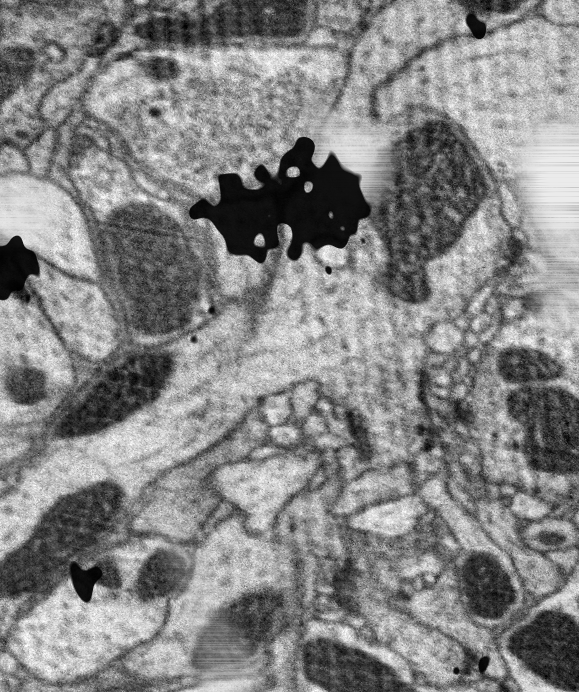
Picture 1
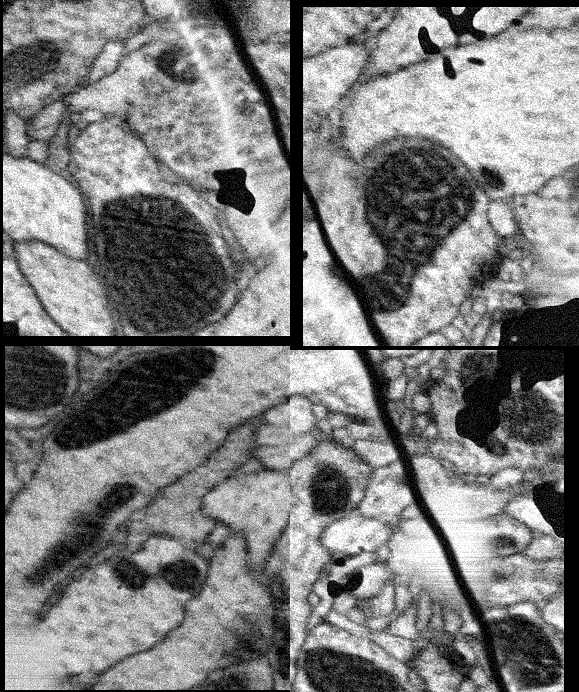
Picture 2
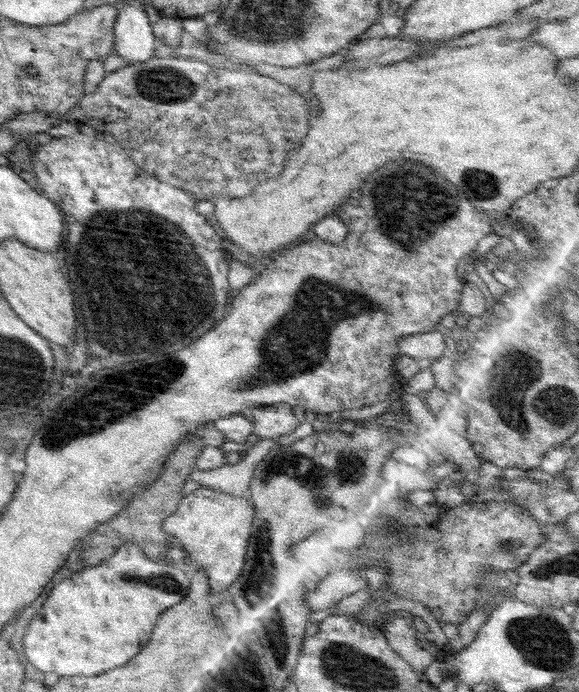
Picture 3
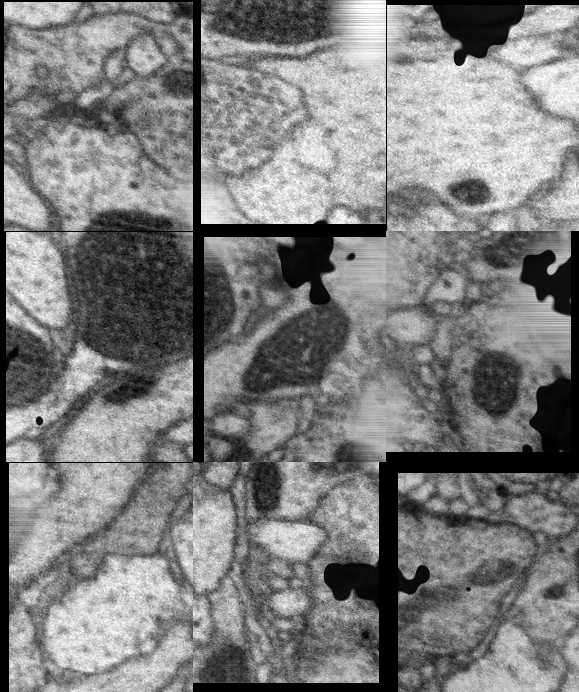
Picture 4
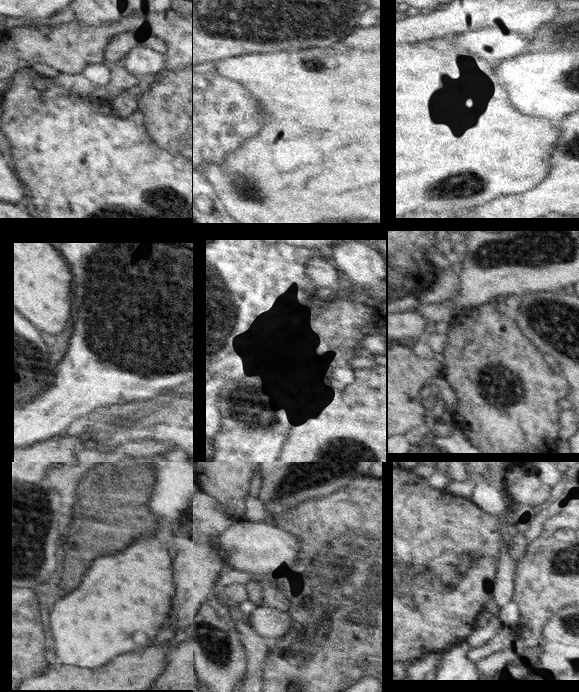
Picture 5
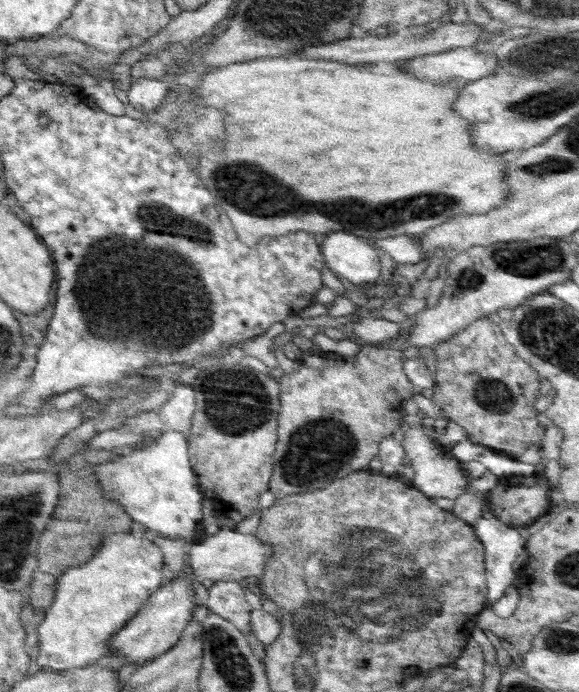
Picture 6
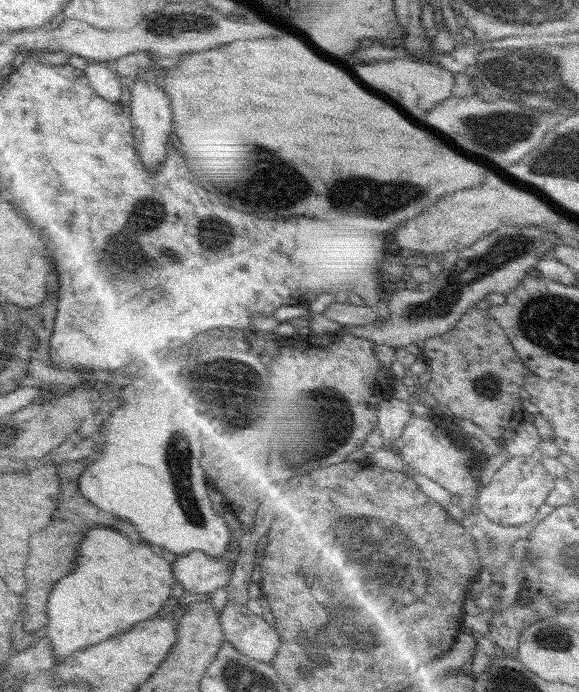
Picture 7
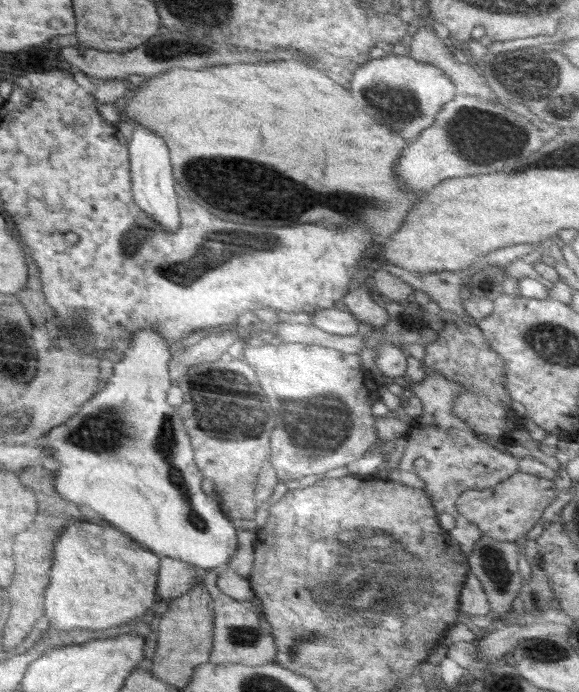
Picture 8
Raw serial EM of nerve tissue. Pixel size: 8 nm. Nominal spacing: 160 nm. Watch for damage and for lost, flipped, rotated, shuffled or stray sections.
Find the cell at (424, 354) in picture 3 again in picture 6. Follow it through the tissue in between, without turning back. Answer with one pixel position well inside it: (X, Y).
(369, 330)

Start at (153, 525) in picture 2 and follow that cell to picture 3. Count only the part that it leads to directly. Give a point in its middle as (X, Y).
(140, 523)

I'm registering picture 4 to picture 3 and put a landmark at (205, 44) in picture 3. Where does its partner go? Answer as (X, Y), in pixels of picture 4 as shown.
(216, 32)

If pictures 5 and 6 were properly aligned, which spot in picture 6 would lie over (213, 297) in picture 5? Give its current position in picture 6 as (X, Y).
(201, 288)

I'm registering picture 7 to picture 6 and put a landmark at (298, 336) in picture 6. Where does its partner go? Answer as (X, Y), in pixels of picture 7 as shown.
(296, 326)

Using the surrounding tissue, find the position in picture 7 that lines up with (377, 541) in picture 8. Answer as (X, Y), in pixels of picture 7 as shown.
(375, 531)

